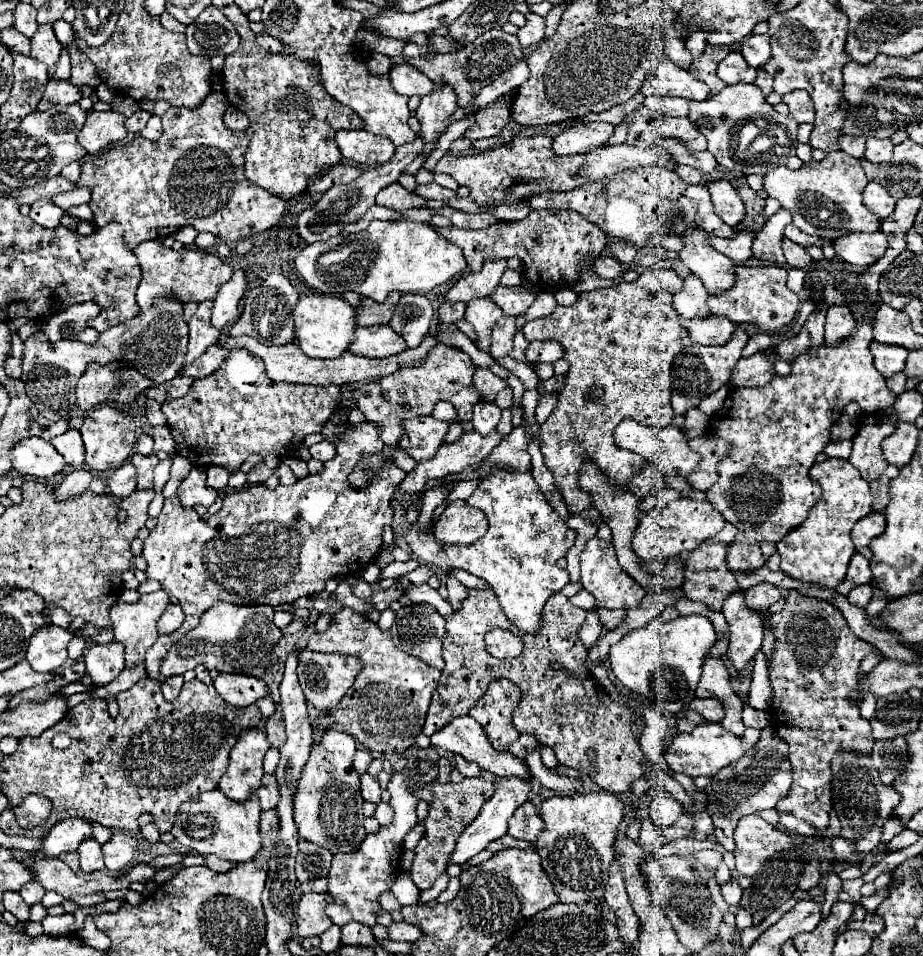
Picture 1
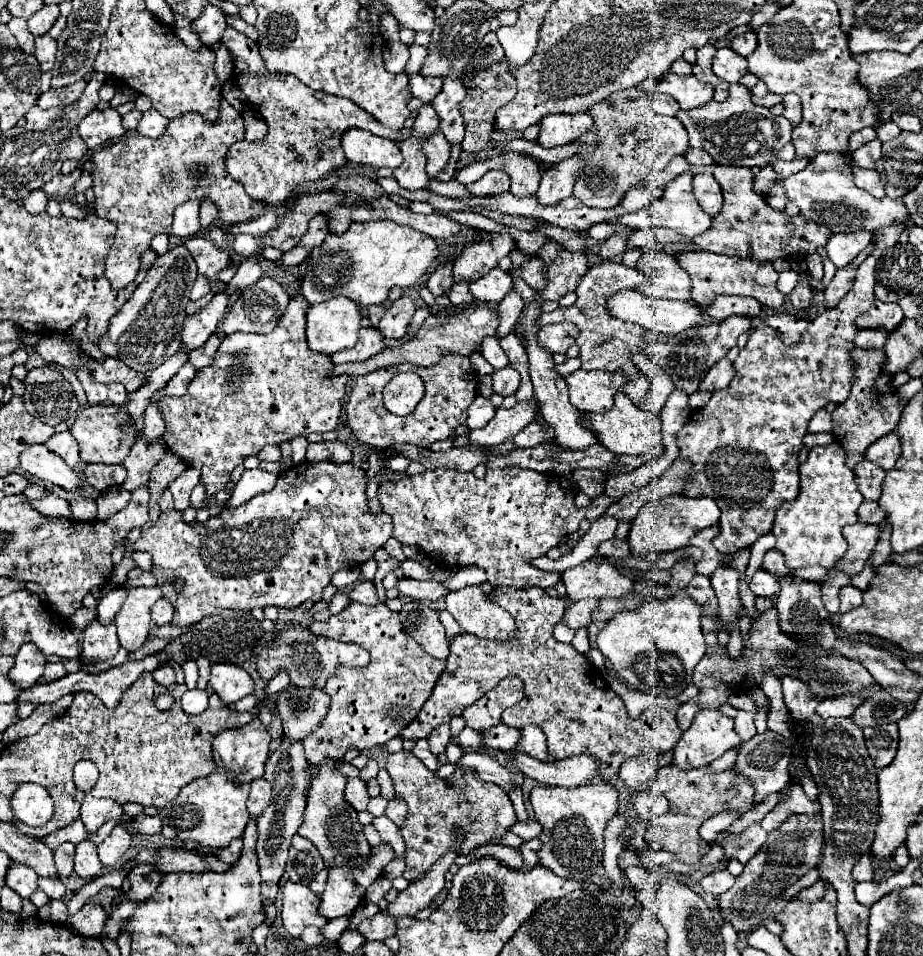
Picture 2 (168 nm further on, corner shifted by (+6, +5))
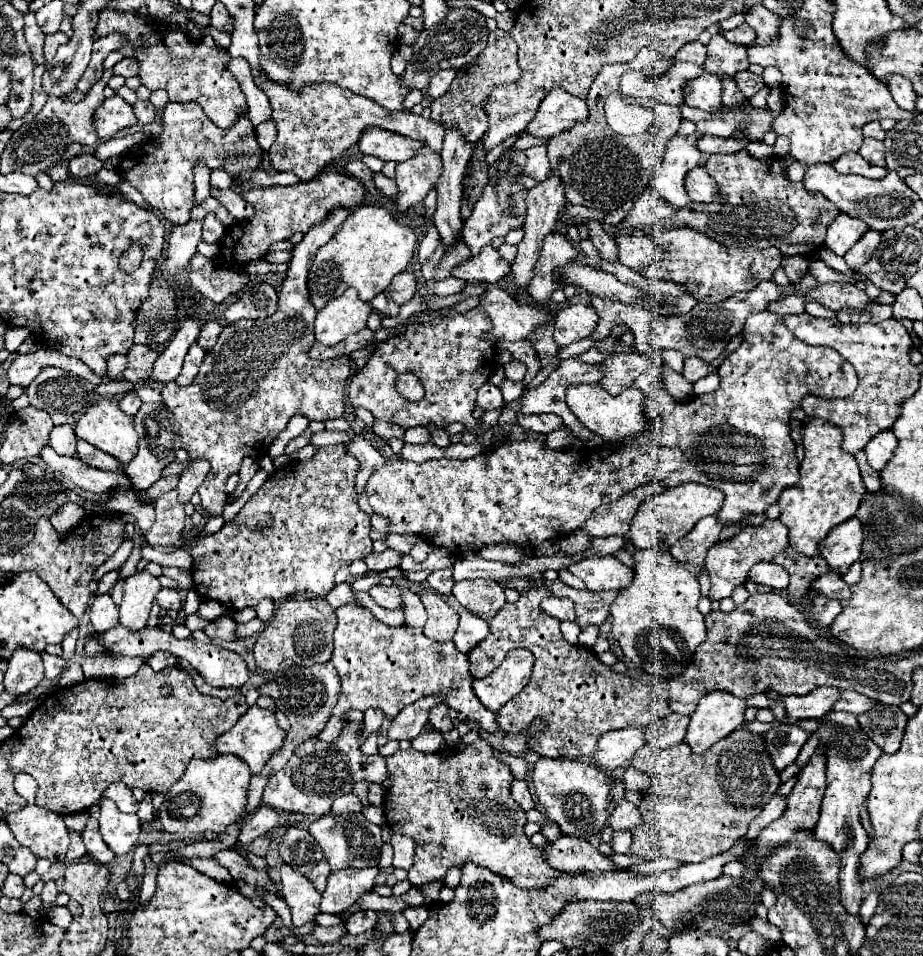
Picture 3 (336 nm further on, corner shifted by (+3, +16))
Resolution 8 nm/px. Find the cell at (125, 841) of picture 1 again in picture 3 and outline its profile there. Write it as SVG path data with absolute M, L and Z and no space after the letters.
M111 800L103 802L99 816L99 830L103 842L115 852L115 856L125 856L139 838L139 818L135 814L123 814L111 804Z

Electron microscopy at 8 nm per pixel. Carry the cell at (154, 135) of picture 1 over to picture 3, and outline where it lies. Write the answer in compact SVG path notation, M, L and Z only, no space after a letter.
M155 90L155 92L151 92L149 102L155 106L155 114L157 114L157 116L161 116L161 114L163 114L163 110L165 110L165 106L167 106L167 102L169 102L167 92L163 92L163 90Z

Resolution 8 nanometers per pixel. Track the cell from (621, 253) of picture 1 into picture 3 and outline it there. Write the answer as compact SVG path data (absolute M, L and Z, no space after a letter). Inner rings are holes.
M741 150L735 154L713 154L705 162L705 168L719 184L717 200L711 204L691 204L691 208L677 210L667 220L669 226L689 226L723 246L777 246L787 256L809 256L823 246L827 224L839 216L839 210L833 208L827 198L807 194L801 182L791 184L787 170L777 158L755 160L747 150ZM743 210L751 210L751 214L743 216ZM725 216L737 216L739 222L727 224Z

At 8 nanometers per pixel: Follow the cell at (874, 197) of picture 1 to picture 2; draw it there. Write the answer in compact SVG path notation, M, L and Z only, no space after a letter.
M852 167L852 173L854 173L854 183L856 183L860 189L868 191L870 195L874 195L874 197L878 197L878 199L882 199L882 197L886 195L886 193L884 193L884 185L882 185L882 181L880 181L880 177L878 177L876 171Z

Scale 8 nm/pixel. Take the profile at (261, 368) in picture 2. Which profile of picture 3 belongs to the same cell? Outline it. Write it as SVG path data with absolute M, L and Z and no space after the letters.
M337 208L295 246L287 278L279 288L279 308L273 316L265 320L237 320L225 326L215 348L205 354L195 380L189 386L169 382L161 390L165 406L179 422L181 444L189 454L185 464L171 462L163 474L181 474L187 464L197 458L209 460L211 470L199 486L201 506L209 516L223 512L227 498L225 480L239 472L241 460L245 456L263 458L277 434L295 414L305 414L305 418L319 422L343 416L343 392L351 376L351 358L309 358L309 348L315 342L311 324L317 316L317 308L309 300L307 276L315 252L335 236L347 216L349 212Z

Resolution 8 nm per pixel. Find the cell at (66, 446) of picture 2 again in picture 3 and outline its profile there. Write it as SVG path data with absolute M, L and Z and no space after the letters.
M69 424L55 426L55 428L51 430L51 434L49 434L49 446L51 446L57 454L75 456L75 452L77 452L77 436L75 436L73 426L69 426Z

